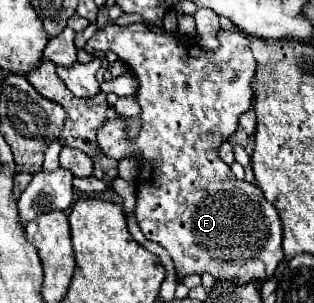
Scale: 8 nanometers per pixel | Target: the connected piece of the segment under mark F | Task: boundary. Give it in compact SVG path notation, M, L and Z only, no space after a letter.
M106 24L90 38L90 42L86 42L84 50L88 54L114 52L130 66L132 74L140 82L136 100L142 106L142 130L138 138L130 140L124 128L126 118L118 118L108 120L98 130L98 144L102 152L114 160L128 156L136 156L140 160L136 220L144 236L168 252L176 268L176 280L182 280L188 274L209 273L216 281L246 284L274 276L280 260L284 258L284 254L280 254L282 222L276 208L264 198L262 190L256 184L236 180L230 166L218 156L218 146L236 132L240 114L252 108L252 80L256 76L256 60L246 34L238 30L220 30L218 40L218 50L206 52L190 38L156 34L144 24Z

